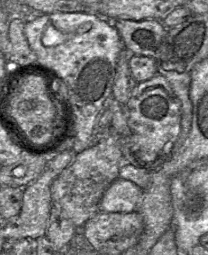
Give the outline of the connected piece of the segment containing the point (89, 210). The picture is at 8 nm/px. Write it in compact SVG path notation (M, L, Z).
M112 132L98 144L76 153L72 162L51 184L53 205L59 206L62 216L70 219L77 228L82 228L89 218L99 212L99 203L104 192L118 178L123 164L120 138L117 133Z

